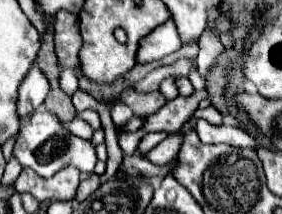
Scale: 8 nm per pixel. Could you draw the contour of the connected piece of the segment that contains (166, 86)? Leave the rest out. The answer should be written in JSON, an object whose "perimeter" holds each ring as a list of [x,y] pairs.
{"perimeter":[[[167,77],[167,79],[163,79],[163,81],[161,81],[161,87],[159,87],[159,91],[163,93],[163,97],[165,97],[167,101],[171,101],[171,99],[175,99],[175,97],[179,95],[179,91],[177,91],[177,87],[175,87],[175,83],[173,83],[173,77]]]}

